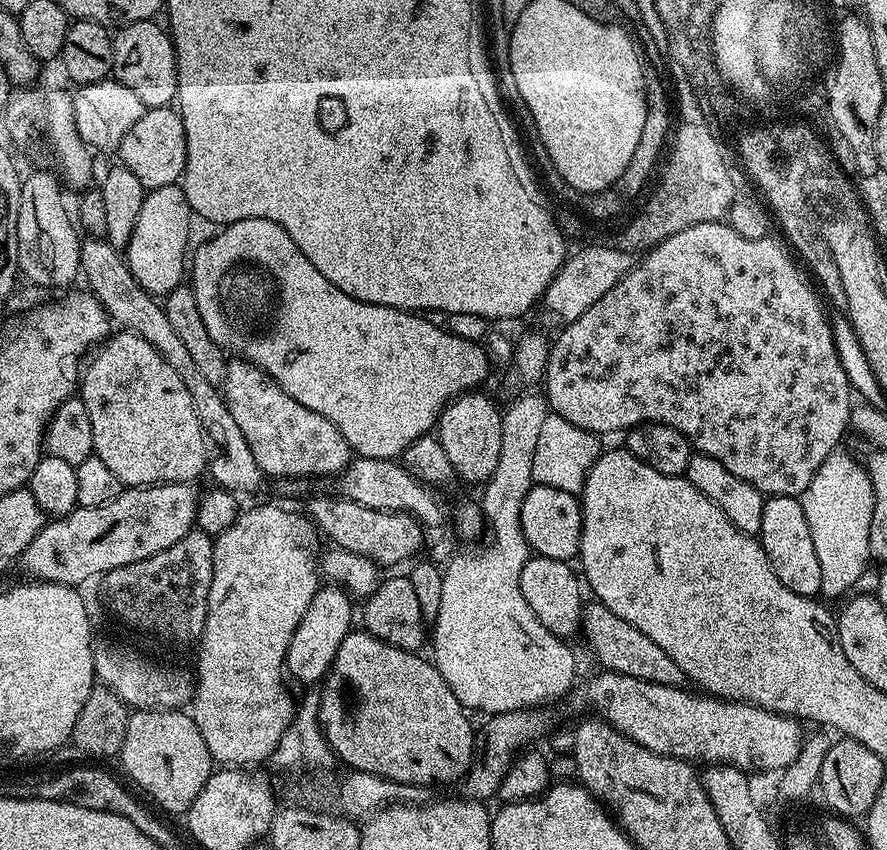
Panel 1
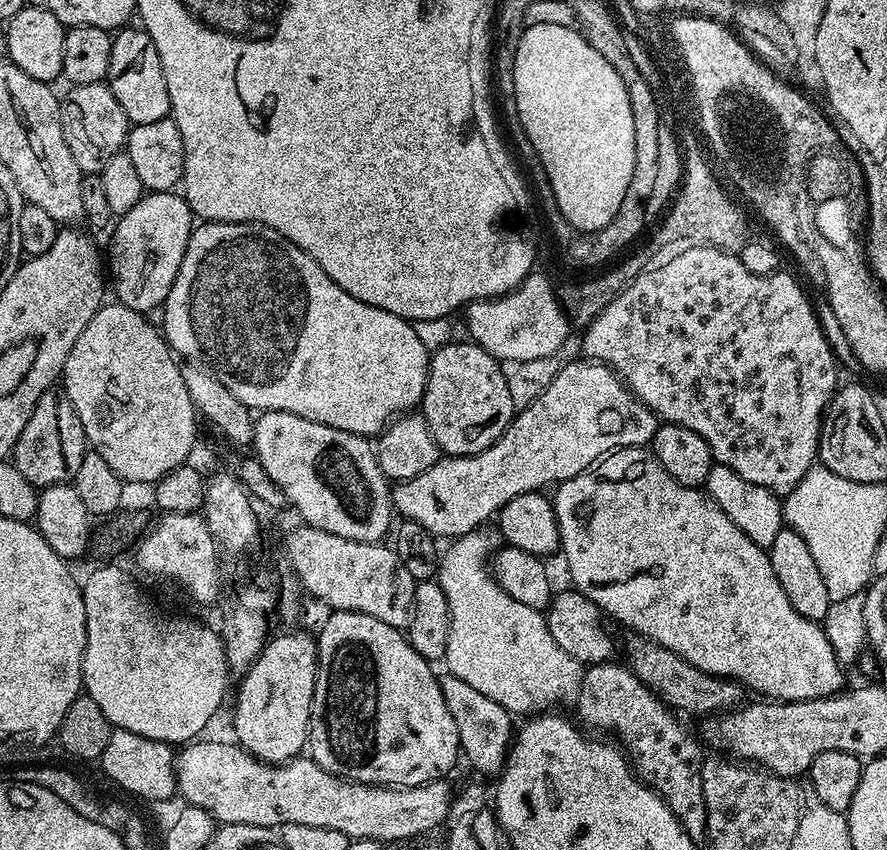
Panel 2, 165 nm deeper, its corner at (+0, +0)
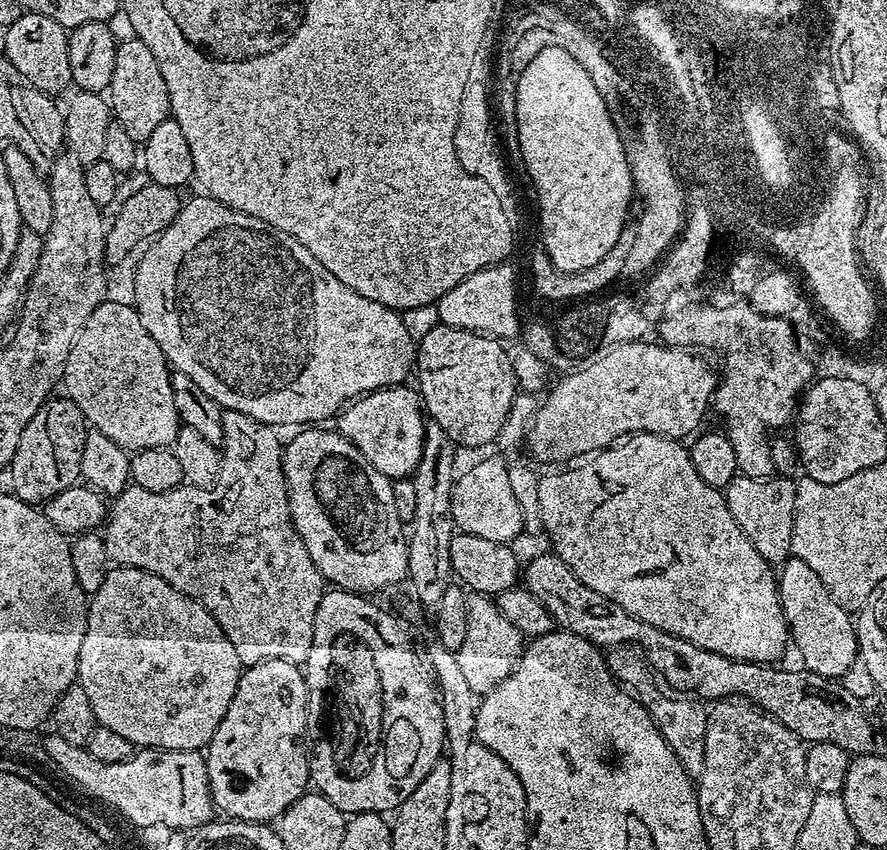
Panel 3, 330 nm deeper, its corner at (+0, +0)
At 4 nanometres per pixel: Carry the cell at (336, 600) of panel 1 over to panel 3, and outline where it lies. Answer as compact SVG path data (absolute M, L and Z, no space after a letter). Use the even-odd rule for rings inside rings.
M267 660L241 671L234 698L230 698L230 706L222 722L218 722L218 730L214 730L204 756L208 789L217 813L224 812L220 814L245 822L272 822L304 795L310 784L308 757L301 740L306 732L307 707L304 673L297 665L285 660Z

